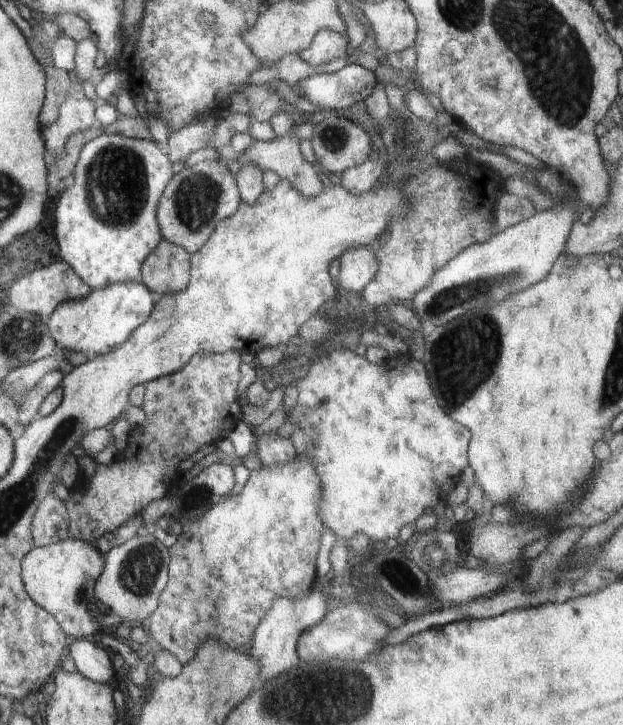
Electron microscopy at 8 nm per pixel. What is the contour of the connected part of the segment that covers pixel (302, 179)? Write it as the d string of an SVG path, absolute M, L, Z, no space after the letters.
M288 131L285 135L278 136L273 141L254 141L246 150L239 153L238 163L242 165L256 165L261 172L272 170L280 176L282 181L286 181L293 190L296 189L302 196L312 197L318 196L324 189L327 182L322 182L318 178L316 168L310 164L301 153L301 139L299 139L294 131Z

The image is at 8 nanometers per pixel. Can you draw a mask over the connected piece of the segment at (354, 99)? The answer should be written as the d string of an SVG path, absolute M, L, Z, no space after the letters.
M350 63L332 73L310 75L296 83L302 97L328 113L342 112L358 102L365 102L377 84L374 71Z

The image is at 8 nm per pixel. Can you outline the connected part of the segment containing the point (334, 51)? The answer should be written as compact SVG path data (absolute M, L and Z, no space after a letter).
M322 29L313 36L310 46L299 56L306 64L319 67L335 58L344 58L348 51L348 38L330 29Z

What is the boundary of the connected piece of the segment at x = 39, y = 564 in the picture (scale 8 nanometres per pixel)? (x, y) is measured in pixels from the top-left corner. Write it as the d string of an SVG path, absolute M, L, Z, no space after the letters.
M83 539L58 541L46 548L36 548L24 558L24 582L28 582L28 594L44 606L50 614L56 614L56 622L64 626L70 637L85 639L102 630L100 623L88 610L88 603L95 601L95 582L105 567L105 557L94 544Z

